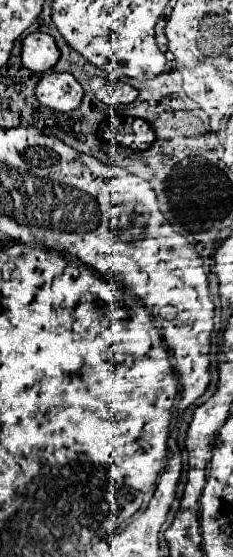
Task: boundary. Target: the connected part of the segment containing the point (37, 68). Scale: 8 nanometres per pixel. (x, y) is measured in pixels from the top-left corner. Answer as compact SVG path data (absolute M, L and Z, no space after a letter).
M31 33L23 39L21 63L33 73L43 73L59 61L59 49L51 35Z

